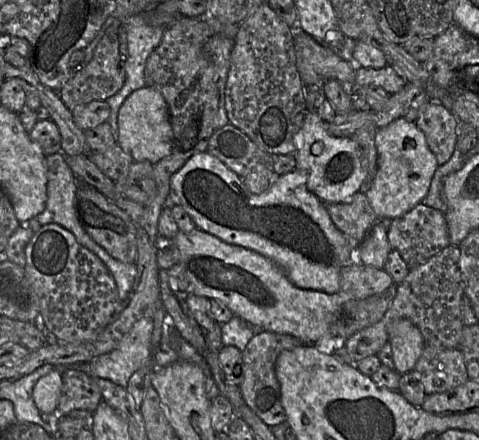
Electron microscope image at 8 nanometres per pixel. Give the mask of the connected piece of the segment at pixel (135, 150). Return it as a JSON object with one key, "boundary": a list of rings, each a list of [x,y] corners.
{"boundary":[[[144,86],[132,92],[123,102],[118,113],[117,144],[135,162],[150,162],[153,165],[170,155],[173,132],[169,109],[162,94],[156,89]]]}

